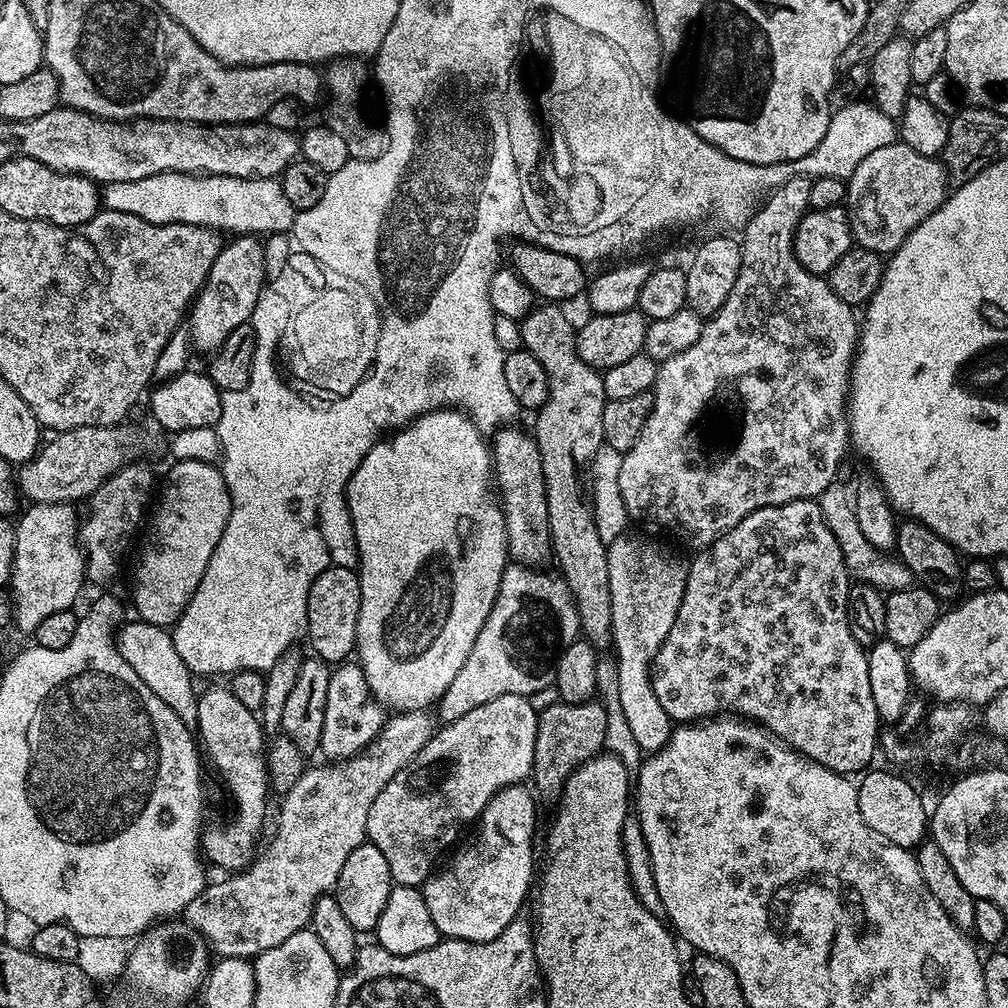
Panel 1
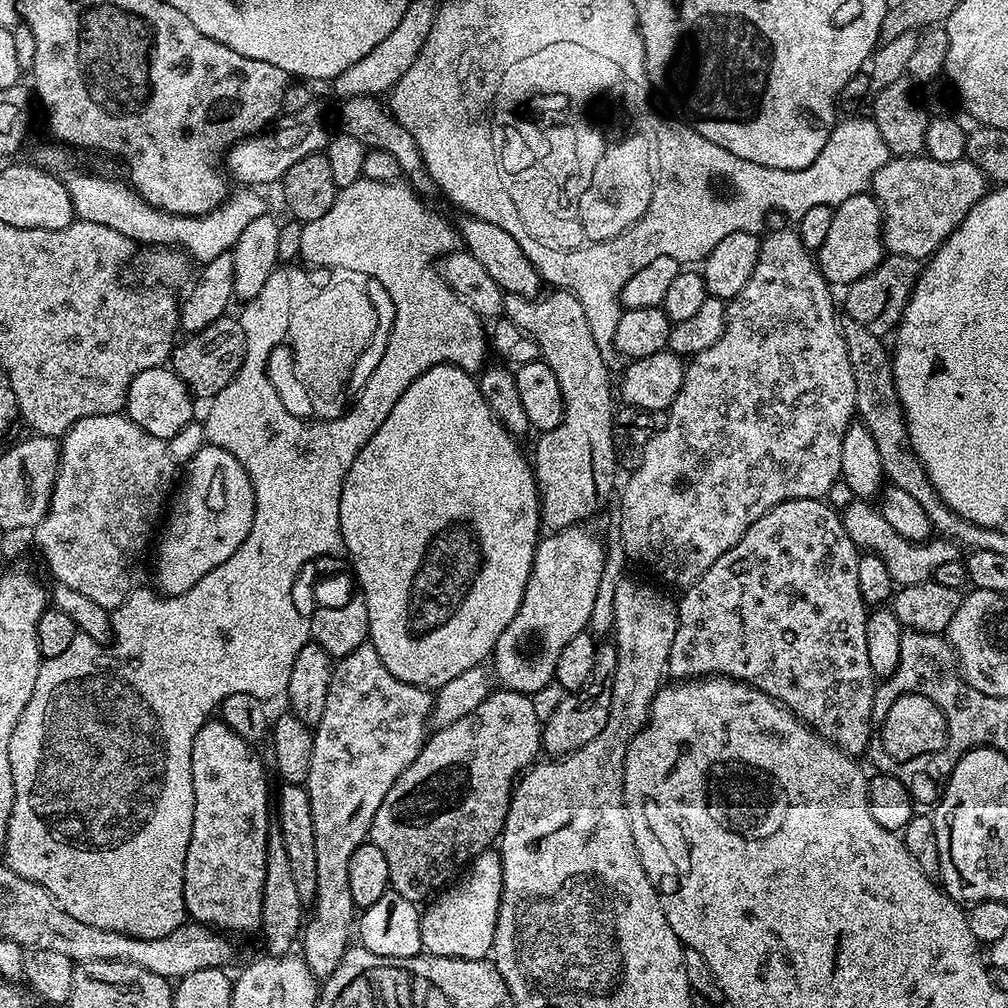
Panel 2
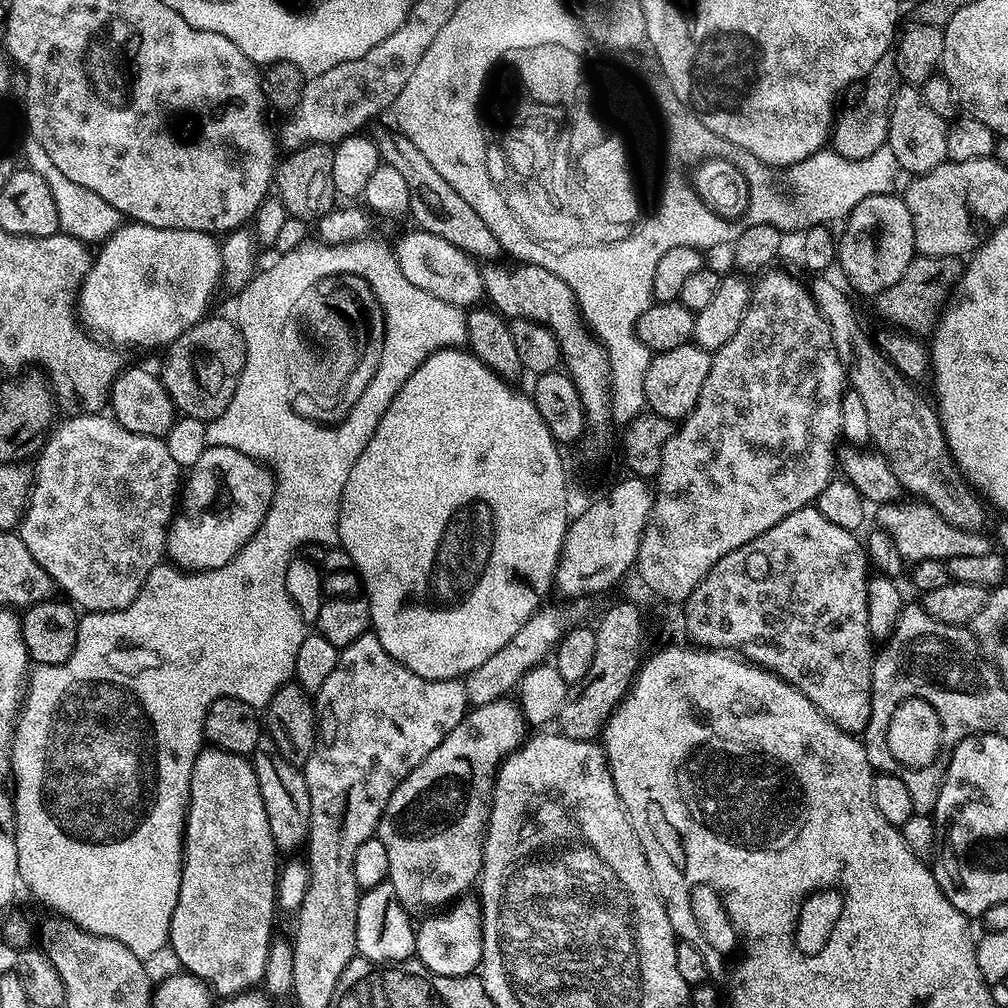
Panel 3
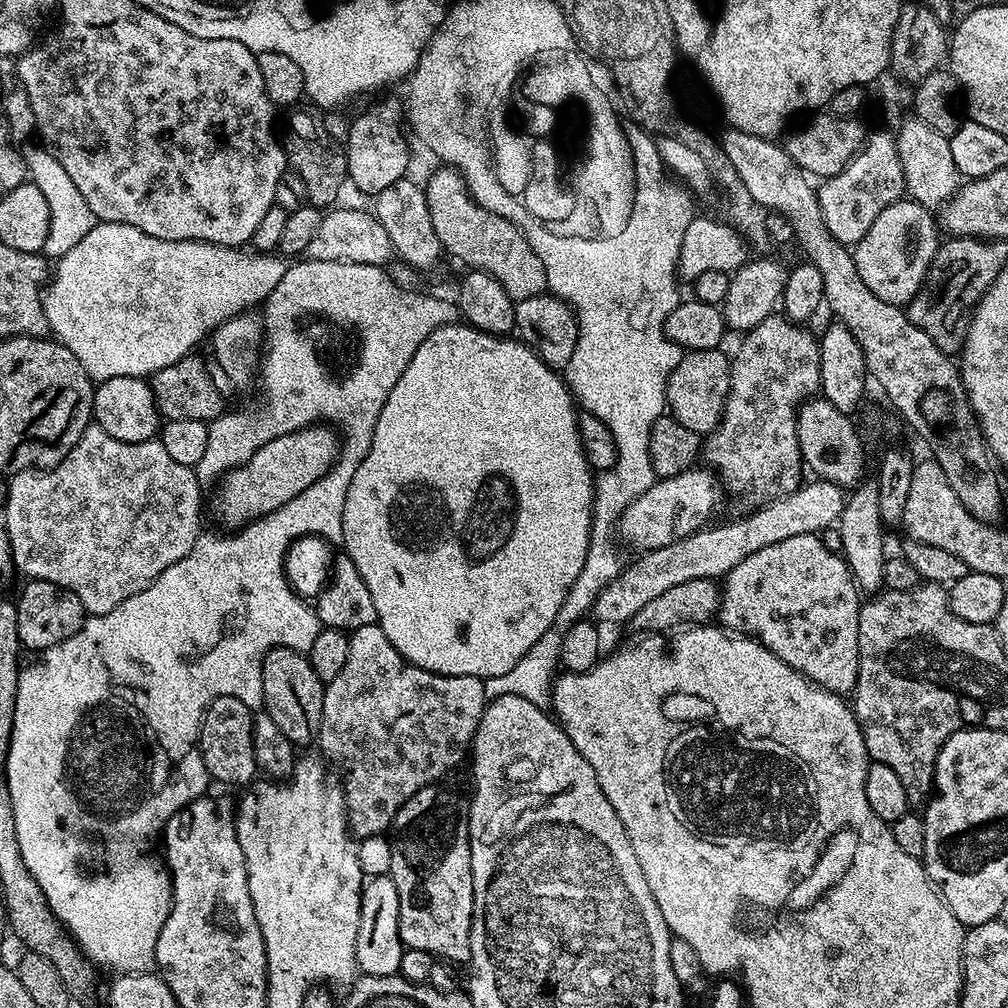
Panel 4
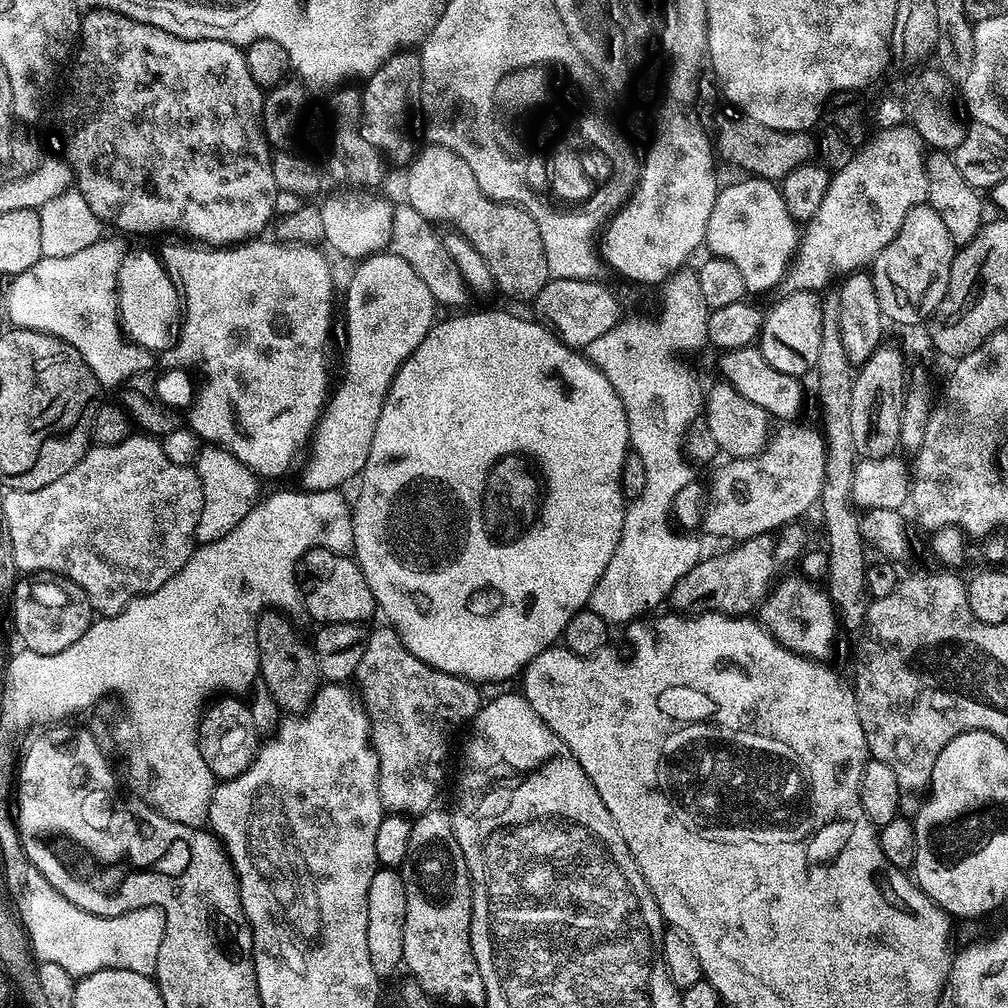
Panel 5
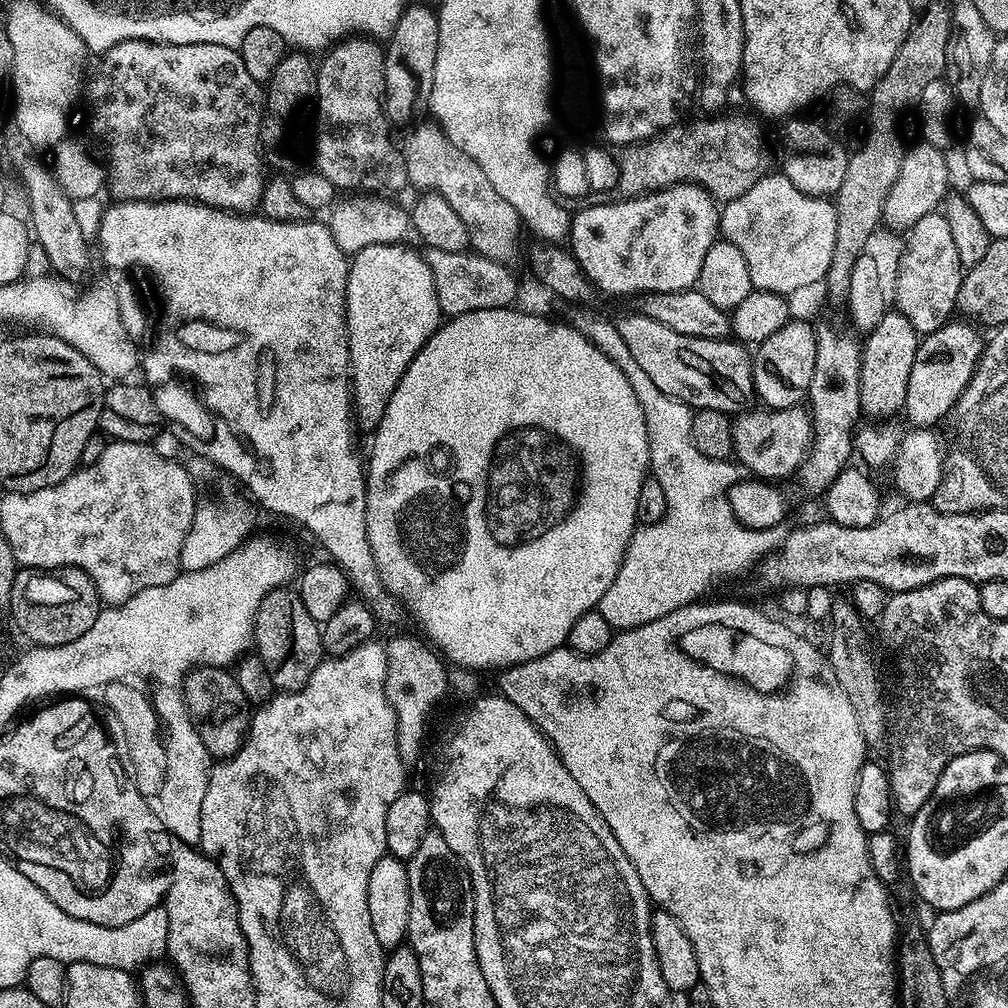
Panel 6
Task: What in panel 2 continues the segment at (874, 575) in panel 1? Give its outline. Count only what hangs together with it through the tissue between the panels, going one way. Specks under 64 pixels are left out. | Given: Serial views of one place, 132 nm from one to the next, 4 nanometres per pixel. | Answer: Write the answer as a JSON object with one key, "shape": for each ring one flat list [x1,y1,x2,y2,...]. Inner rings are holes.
{"shape":[[856,498,851,501,853,504,848,509,843,509,842,519,844,522,844,529,846,534,856,544,857,549,861,553,872,552,876,556,882,558,882,562,886,562,886,570,890,570,890,578,893,585,903,586,906,584,921,584,924,580,932,579,934,570,938,570,938,566,942,566,942,562,954,562,958,558,958,548,953,541,947,538,933,538,925,540,922,544,915,544,906,538,902,538,902,534,898,534,898,530,894,530,892,520,889,517,880,513,879,507,873,506,872,508,867,499]]}

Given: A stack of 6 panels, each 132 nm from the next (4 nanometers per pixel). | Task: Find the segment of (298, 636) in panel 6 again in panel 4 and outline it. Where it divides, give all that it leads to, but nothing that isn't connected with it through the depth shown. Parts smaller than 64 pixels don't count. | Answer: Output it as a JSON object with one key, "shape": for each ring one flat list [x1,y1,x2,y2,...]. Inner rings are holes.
{"shape":[[271,648,264,655,262,708,270,714,270,718,274,718,293,746,308,744,311,740,313,743,319,737,325,687,325,681,314,674,314,666,310,666,305,653,296,652,293,648]]}

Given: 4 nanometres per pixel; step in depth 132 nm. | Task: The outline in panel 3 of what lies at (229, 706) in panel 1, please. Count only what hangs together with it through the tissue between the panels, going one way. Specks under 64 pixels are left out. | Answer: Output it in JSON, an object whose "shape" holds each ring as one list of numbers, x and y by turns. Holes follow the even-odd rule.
{"shape":[[211,746,205,747,197,752,196,761,194,762,194,770,190,774,190,794,188,795,188,806,186,815,190,817,190,822,184,822,184,828,190,828,190,836,192,838,200,838,200,846,198,850,194,848,194,844,190,846,190,856,184,856,184,869,180,875,180,893,178,894,178,906,174,906,174,918,170,926,170,952,176,955,176,960,180,963,179,967,187,972,190,976,196,976,217,997,231,998,241,994,248,994,253,991,252,988,263,981,266,974,266,960,268,951,274,939,272,933,272,923,276,920,276,912,278,913,278,901,276,899,276,886,278,883,278,863,276,864,276,855,278,849,274,838,270,834,270,822,266,818,266,806,262,806,262,790,258,790,258,778,252,769,252,762,249,757,238,756,222,751,220,748]]}

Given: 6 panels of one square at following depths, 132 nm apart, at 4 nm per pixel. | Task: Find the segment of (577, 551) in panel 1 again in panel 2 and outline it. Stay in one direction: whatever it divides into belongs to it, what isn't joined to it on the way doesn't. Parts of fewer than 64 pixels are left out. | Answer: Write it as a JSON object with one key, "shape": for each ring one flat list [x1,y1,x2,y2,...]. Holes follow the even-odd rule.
{"shape":[[552,290,552,293,541,294,535,298,530,296,509,296,504,298,504,316,510,322,514,322,514,326,518,326,526,334,530,334,530,338,534,338,534,342,538,342,538,350,540,351,540,359,544,361,546,366,550,366,562,392,562,402,564,403,564,417,562,422,558,422,558,426,554,426,554,430,539,433,540,441,536,444,536,460,534,456,534,471,536,473,536,482,540,490,540,518,543,527,548,530,559,530,561,528,575,528,588,522,591,516,596,516,604,508,604,503,612,496,612,487,616,484,616,472,618,473,618,465,616,462,616,451,614,450,614,438,612,437,612,418,614,415,614,407,612,408,612,396,614,400,614,376,610,373,610,366,602,358,598,342,594,342,594,334,590,334,590,322,586,322,586,310,582,310,582,302,578,302,578,298,574,298,572,292,563,290]]}

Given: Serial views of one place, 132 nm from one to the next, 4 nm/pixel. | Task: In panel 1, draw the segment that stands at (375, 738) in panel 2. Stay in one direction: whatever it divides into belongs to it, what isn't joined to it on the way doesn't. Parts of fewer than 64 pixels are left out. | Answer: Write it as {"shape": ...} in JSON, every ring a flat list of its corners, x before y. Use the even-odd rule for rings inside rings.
{"shape":[[341,662,335,667,331,669,330,675,328,677,328,689,326,690,326,714,322,718,322,738,320,739,320,746,318,749,319,755,324,755,323,759,328,762,339,762,341,760,348,760,352,756,356,756,359,754,359,752,364,749,367,744,369,744,375,737,376,735,381,732,384,728,384,722,386,719,386,709,384,705,379,704,378,701,374,699,372,696,372,691,368,689,366,686,366,674,364,673,363,670,360,669,359,663,356,662]]}

